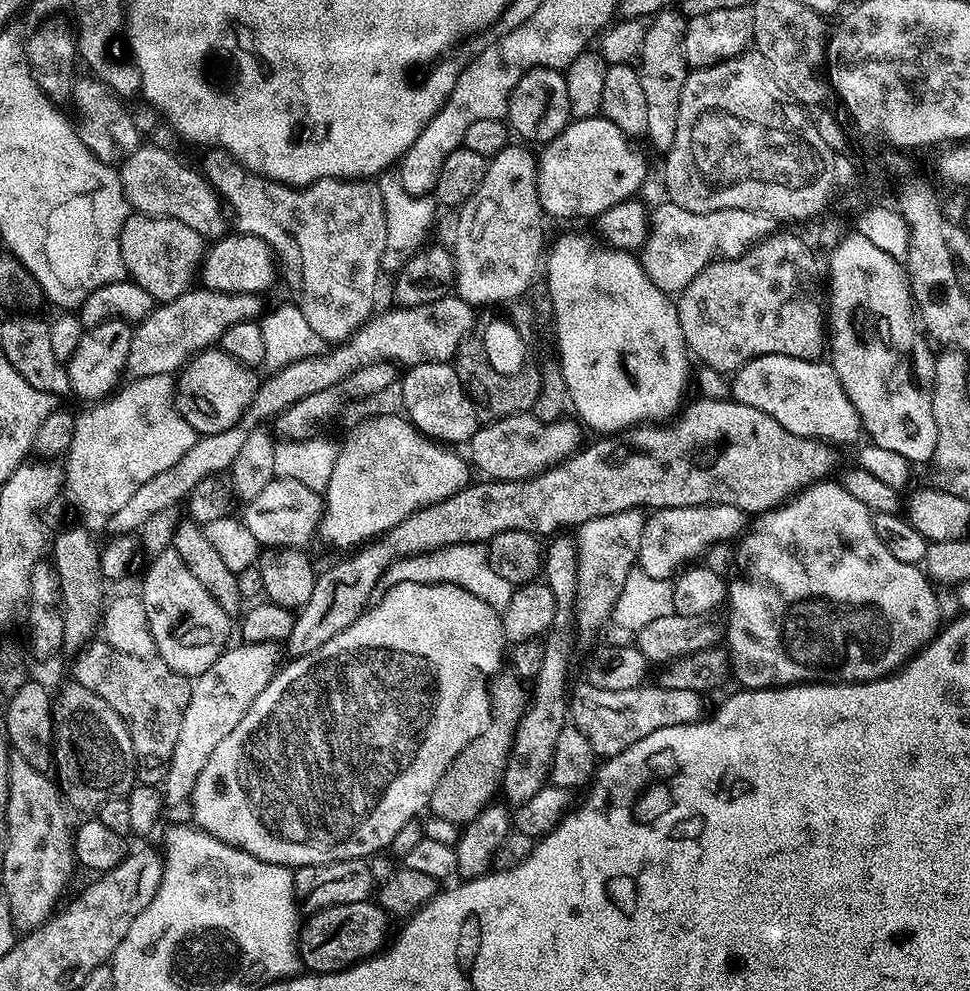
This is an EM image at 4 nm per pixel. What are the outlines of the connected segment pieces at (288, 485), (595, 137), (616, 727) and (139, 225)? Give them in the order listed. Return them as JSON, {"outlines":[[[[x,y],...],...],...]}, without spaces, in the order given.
{"outlines":[[[[289,476],[276,478],[276,508],[264,508],[262,500],[254,498],[243,505],[242,519],[246,530],[258,538],[261,546],[281,546],[284,548],[303,549],[304,544],[312,540],[314,533],[320,527],[320,521],[324,519],[326,500],[323,495],[310,486],[306,486],[297,480],[291,480]]],[[[603,115],[591,116],[585,120],[572,120],[562,130],[562,134],[558,134],[548,143],[543,145],[544,153],[539,153],[538,163],[536,165],[536,185],[538,186],[538,198],[540,199],[540,206],[544,209],[549,217],[557,216],[560,220],[572,220],[575,216],[589,216],[595,218],[600,216],[606,210],[610,210],[618,202],[623,200],[633,199],[637,195],[636,192],[644,184],[644,179],[648,176],[648,164],[639,156],[638,153],[632,149],[633,141],[624,135],[624,131],[614,122],[604,119]]],[[[581,682],[570,692],[570,720],[588,736],[597,757],[622,754],[630,746],[642,742],[646,734],[666,726],[695,724],[705,715],[705,697],[694,690],[670,690],[659,686],[641,686],[634,690],[604,690]]],[[[133,211],[127,218],[120,231],[120,249],[122,250],[122,262],[124,263],[125,273],[146,294],[152,296],[153,301],[167,302],[178,298],[183,292],[189,291],[201,271],[206,255],[206,240],[194,230],[186,226],[185,222],[176,221],[170,217],[147,216],[141,212]]]]}

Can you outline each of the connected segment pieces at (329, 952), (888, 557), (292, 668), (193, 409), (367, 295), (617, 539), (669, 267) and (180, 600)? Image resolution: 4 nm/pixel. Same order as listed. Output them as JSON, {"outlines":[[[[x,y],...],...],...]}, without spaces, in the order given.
{"outlines":[[[[371,899],[362,902],[350,902],[323,908],[321,912],[311,913],[310,918],[303,921],[298,947],[303,967],[309,973],[342,972],[377,955],[389,943],[389,913]]],[[[813,482],[809,488],[797,492],[791,500],[781,504],[780,507],[759,513],[755,517],[756,529],[752,533],[749,531],[739,541],[740,556],[744,559],[744,573],[736,581],[728,584],[726,647],[728,659],[732,661],[732,676],[740,683],[737,685],[741,689],[788,688],[792,684],[805,682],[836,681],[861,684],[867,680],[881,680],[884,676],[891,676],[892,673],[900,671],[917,652],[921,652],[932,641],[941,627],[942,613],[933,581],[917,565],[898,562],[898,558],[894,558],[894,554],[890,554],[890,550],[882,546],[882,538],[878,538],[872,521],[874,515],[872,509],[866,507],[858,498],[854,498],[839,483],[832,483]]],[[[402,582],[384,593],[381,600],[375,601],[349,628],[342,630],[330,642],[318,646],[305,656],[289,659],[273,676],[272,681],[254,698],[250,710],[214,746],[214,752],[198,774],[194,790],[190,797],[192,804],[191,823],[197,829],[235,848],[241,848],[246,854],[262,862],[283,864],[290,869],[305,868],[315,864],[329,864],[339,860],[368,858],[391,845],[394,834],[406,826],[406,822],[417,819],[430,802],[438,778],[446,774],[450,762],[468,745],[492,720],[492,701],[486,695],[486,676],[497,671],[500,659],[506,656],[506,637],[501,613],[496,612],[481,598],[462,590],[462,586],[453,584],[419,584]]],[[[219,347],[206,348],[192,357],[179,373],[175,381],[176,406],[200,436],[230,430],[239,423],[255,398],[258,387],[256,375],[253,369],[238,362],[238,358],[230,358],[230,354],[221,352]]],[[[212,150],[207,154],[207,180],[230,205],[235,227],[237,224],[241,233],[262,238],[271,246],[278,257],[283,279],[285,276],[289,286],[296,291],[294,303],[302,310],[306,322],[310,322],[314,334],[332,346],[352,339],[374,315],[372,307],[376,304],[380,255],[384,248],[389,247],[384,199],[379,183],[368,178],[319,180],[307,188],[293,188],[290,184],[279,184],[277,180],[267,180],[264,176],[249,172],[226,151]]],[[[631,508],[579,525],[574,536],[578,554],[574,624],[579,631],[581,628],[584,632],[596,632],[612,620],[612,610],[622,594],[622,586],[626,586],[626,578],[638,560],[645,519],[643,511]]],[[[671,202],[663,203],[651,209],[648,236],[644,240],[644,247],[639,249],[638,259],[650,282],[654,282],[658,290],[669,294],[683,292],[719,254],[726,258],[743,255],[770,232],[770,228],[767,228],[770,217],[764,212],[737,208],[691,212]]],[[[172,547],[155,553],[151,560],[152,565],[144,576],[142,599],[150,622],[150,634],[154,634],[156,656],[178,674],[189,678],[201,676],[229,647],[228,635],[232,632],[233,621],[228,612],[210,598],[202,582],[190,574],[190,566],[182,562]]]]}

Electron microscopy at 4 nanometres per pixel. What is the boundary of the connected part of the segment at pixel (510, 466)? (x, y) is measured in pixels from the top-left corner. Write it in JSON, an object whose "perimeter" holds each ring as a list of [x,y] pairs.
{"perimeter":[[[515,413],[507,416],[497,422],[487,423],[479,427],[468,443],[469,459],[476,467],[484,472],[484,476],[493,480],[527,480],[532,476],[545,472],[556,464],[572,456],[579,451],[583,445],[582,431],[583,427],[575,420],[561,418],[559,420],[545,421],[535,416],[535,413]]]}

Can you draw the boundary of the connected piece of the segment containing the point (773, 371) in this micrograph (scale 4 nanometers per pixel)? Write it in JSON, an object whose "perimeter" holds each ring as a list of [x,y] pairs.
{"perimeter":[[[755,356],[737,368],[731,380],[731,399],[754,406],[754,410],[762,410],[762,414],[770,414],[770,418],[790,430],[790,434],[815,436],[829,442],[852,442],[862,436],[858,410],[850,402],[831,363],[789,356]]]}

